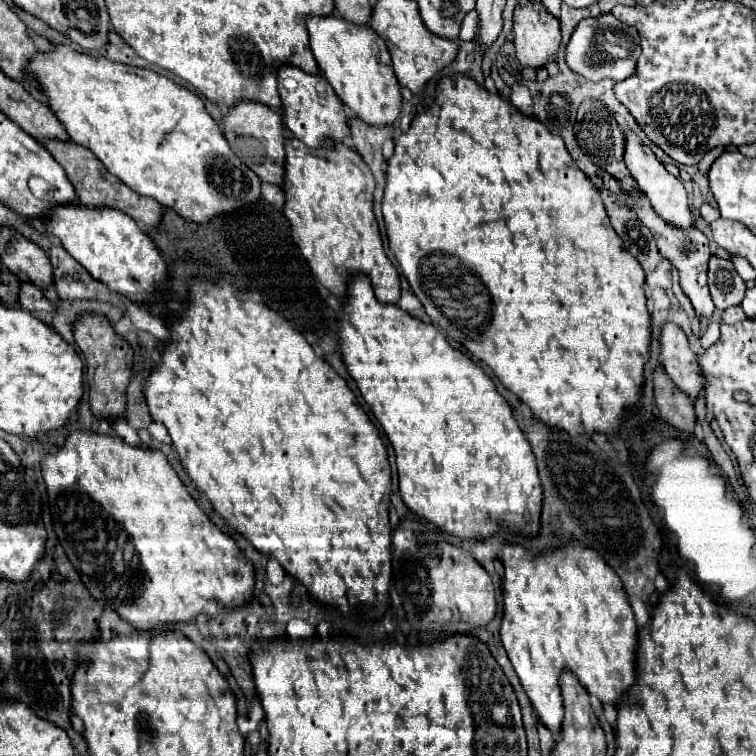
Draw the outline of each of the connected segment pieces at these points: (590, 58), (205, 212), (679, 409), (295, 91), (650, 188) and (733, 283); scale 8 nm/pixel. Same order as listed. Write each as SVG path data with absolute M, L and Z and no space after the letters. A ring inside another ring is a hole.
M602 13L598 17L582 19L568 45L566 45L566 63L576 71L576 75L590 79L590 81L602 81L612 79L614 83L628 79L636 69L636 59L640 55L640 39L638 31L634 27L628 27L612 17L612 13Z
M50 43L50 49L48 51L38 51L38 55L34 55L26 67L26 75L28 77L34 77L36 83L38 83L38 91L44 95L44 99L48 101L48 107L52 109L54 115L58 115L60 123L64 125L64 129L68 131L68 137L78 143L78 145L84 145L88 147L96 159L100 159L100 163L104 163L104 167L116 175L118 179L122 179L130 189L138 191L140 195L148 195L152 199L156 199L160 205L164 207L170 207L174 209L178 215L182 215L184 219L190 219L194 223L208 223L214 215L220 215L220 213L226 213L226 211L232 211L240 205L246 205L246 203L252 203L260 197L260 179L250 171L246 169L246 165L232 153L232 149L228 147L218 123L208 115L202 99L198 95L194 95L192 91L188 91L186 87L182 85L176 85L172 79L160 75L160 73L154 73L150 69L140 69L140 67L132 67L132 65L124 65L124 63L116 63L116 61L110 61L106 57L90 57L90 55L82 55L78 51L74 51L72 47L68 45L62 45L62 43Z
M656 373L652 375L654 381L654 399L656 407L660 411L660 417L678 427L680 431L692 431L696 415L694 415L694 405L684 391L680 391L666 373Z
M280 65L278 69L278 91L282 99L282 121L290 129L290 133L300 139L304 145L318 149L318 147L332 147L324 143L324 137L332 137L334 141L348 143L348 117L344 105L340 103L338 95L330 87L330 83L320 75L304 73L292 65Z
M624 129L626 133L626 153L624 153L624 163L630 171L630 175L636 179L640 191L648 197L652 209L656 211L656 215L660 215L660 219L668 221L668 225L688 231L692 229L692 217L690 217L690 207L686 201L686 189L682 185L680 179L676 179L674 175L670 175L664 165L654 157L654 153L650 151L650 147L646 147L630 129Z
M710 257L708 261L708 287L712 301L720 311L740 305L746 293L746 285L732 263L718 257Z

